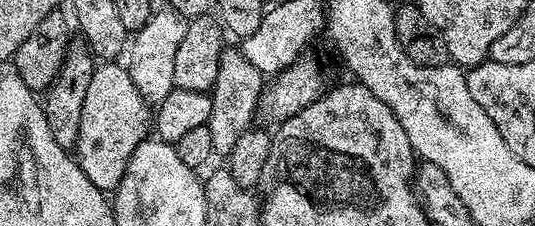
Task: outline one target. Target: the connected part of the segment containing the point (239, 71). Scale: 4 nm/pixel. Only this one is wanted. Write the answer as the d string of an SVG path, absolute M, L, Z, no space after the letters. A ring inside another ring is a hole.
M223 47L220 58L220 70L216 70L216 82L210 92L212 98L212 114L206 125L212 130L212 146L214 156L229 157L232 146L255 123L254 116L258 112L258 101L264 96L264 74L252 66L237 47Z

